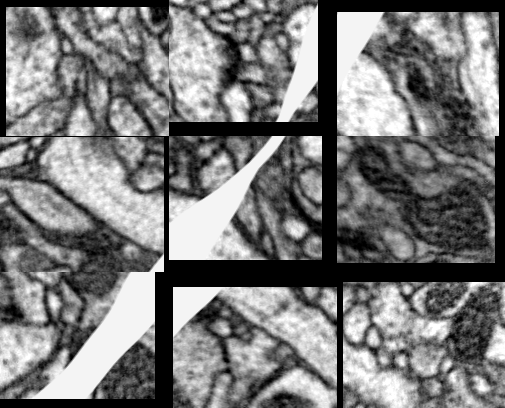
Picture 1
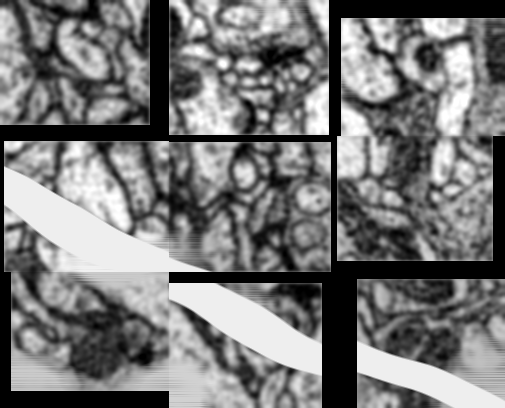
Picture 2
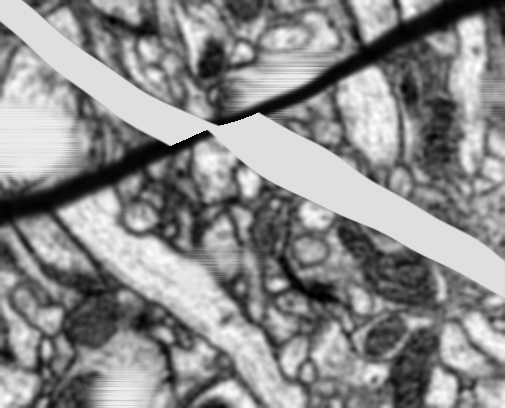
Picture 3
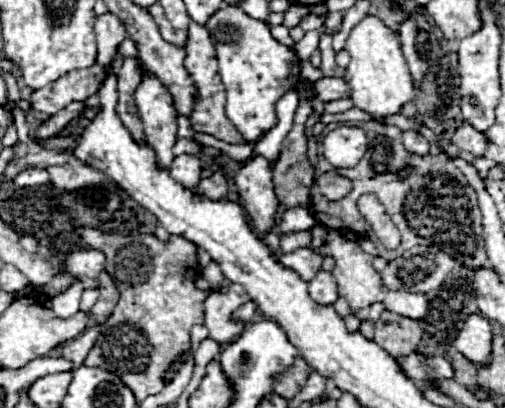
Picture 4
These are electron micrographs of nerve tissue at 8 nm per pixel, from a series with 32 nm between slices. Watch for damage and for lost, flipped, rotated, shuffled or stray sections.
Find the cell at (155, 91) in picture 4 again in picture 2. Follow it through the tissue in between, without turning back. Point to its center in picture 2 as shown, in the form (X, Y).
(127, 158)

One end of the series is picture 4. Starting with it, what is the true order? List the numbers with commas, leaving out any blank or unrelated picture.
4, 1, 3, 2

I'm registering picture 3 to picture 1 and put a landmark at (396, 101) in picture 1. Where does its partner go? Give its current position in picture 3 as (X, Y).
(391, 102)

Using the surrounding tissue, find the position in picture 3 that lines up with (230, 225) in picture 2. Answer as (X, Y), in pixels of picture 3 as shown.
(234, 226)

